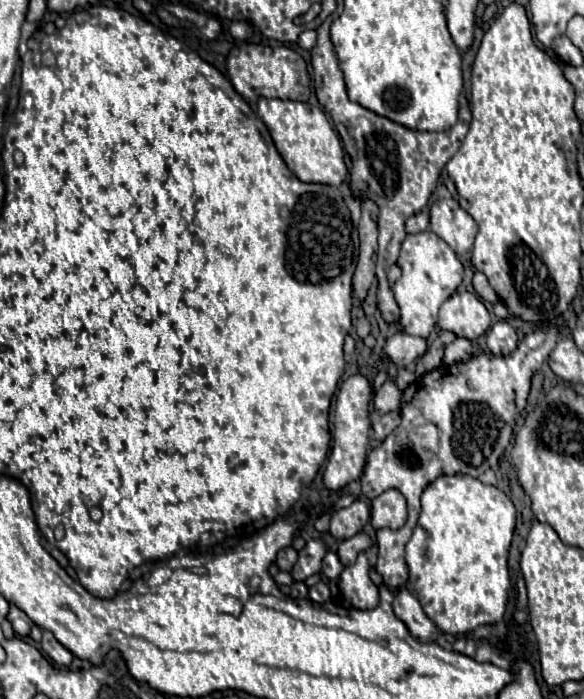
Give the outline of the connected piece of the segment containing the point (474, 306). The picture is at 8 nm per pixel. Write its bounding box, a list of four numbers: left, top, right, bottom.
[439,288,491,340]

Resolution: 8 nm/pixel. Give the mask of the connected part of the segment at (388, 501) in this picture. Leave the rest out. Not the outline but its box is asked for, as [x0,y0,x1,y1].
[371,488,407,528]

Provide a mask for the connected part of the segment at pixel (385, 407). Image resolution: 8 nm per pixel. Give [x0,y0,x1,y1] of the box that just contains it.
[373,380,403,414]

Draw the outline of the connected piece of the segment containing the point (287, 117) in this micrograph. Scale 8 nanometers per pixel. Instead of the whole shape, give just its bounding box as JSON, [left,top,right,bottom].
[257,98,347,186]

